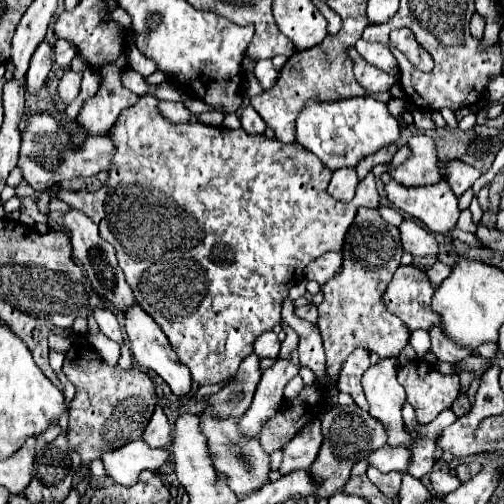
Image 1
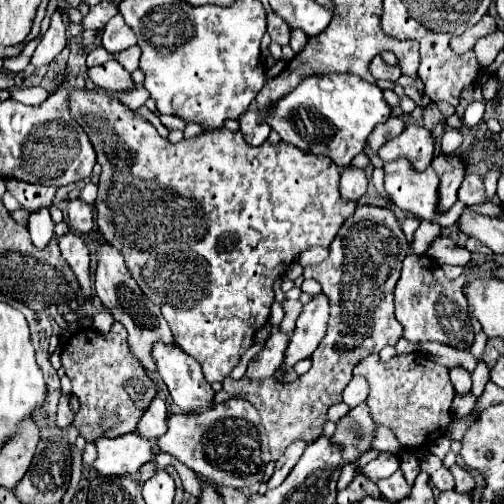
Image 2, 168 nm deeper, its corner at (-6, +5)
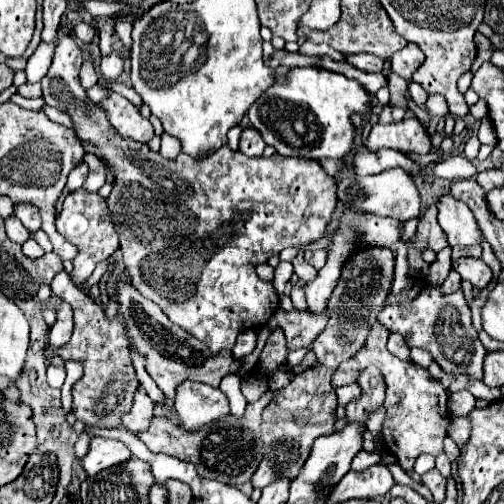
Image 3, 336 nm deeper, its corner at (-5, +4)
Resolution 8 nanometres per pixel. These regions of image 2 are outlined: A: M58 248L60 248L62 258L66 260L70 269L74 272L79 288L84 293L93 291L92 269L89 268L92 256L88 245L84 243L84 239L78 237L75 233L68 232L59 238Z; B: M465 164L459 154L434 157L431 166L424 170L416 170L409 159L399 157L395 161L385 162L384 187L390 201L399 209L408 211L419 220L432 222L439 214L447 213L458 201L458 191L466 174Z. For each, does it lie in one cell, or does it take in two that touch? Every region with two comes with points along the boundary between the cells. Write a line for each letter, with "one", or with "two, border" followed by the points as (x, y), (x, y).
A: one
B: two, border (430, 166), (434, 169), (438, 178), (439, 213)

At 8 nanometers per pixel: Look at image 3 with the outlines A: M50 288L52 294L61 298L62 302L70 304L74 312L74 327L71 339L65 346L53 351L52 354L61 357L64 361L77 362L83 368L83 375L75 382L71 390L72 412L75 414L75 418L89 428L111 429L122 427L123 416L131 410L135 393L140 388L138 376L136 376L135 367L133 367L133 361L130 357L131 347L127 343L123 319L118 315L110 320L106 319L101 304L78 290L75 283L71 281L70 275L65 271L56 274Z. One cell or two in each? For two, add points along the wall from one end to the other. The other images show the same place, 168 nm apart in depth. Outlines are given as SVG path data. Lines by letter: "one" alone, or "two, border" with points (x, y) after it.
A: one

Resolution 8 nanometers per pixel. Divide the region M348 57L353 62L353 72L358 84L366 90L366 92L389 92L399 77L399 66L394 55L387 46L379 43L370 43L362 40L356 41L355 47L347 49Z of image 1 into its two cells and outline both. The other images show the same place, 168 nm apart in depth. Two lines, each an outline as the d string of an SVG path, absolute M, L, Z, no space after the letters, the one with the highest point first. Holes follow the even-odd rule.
M362 40L356 41L356 51L368 64L376 66L380 70L390 74L390 76L399 77L399 66L394 55L387 46L379 43L370 43Z
M349 47L347 49L348 57L353 62L353 72L358 84L366 90L366 92L389 92L398 78L390 76L386 72L371 66L358 54L356 47Z

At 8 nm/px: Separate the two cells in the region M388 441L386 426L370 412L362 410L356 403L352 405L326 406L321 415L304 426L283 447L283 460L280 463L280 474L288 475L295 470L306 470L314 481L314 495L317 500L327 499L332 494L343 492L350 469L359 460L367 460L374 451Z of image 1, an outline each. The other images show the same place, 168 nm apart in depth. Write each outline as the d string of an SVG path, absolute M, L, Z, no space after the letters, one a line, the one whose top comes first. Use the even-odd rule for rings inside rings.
M356 403L326 406L319 420L321 420L323 434L322 447L314 463L307 470L314 481L314 495L317 500L327 499L332 494L343 492L343 488L351 477L350 469L354 464L359 460L367 460L370 454L388 441L384 423L374 418L370 412L359 408Z
M318 417L301 428L294 438L286 443L286 447L283 447L283 460L277 471L288 475L295 470L309 470L318 456L322 442L321 420Z

